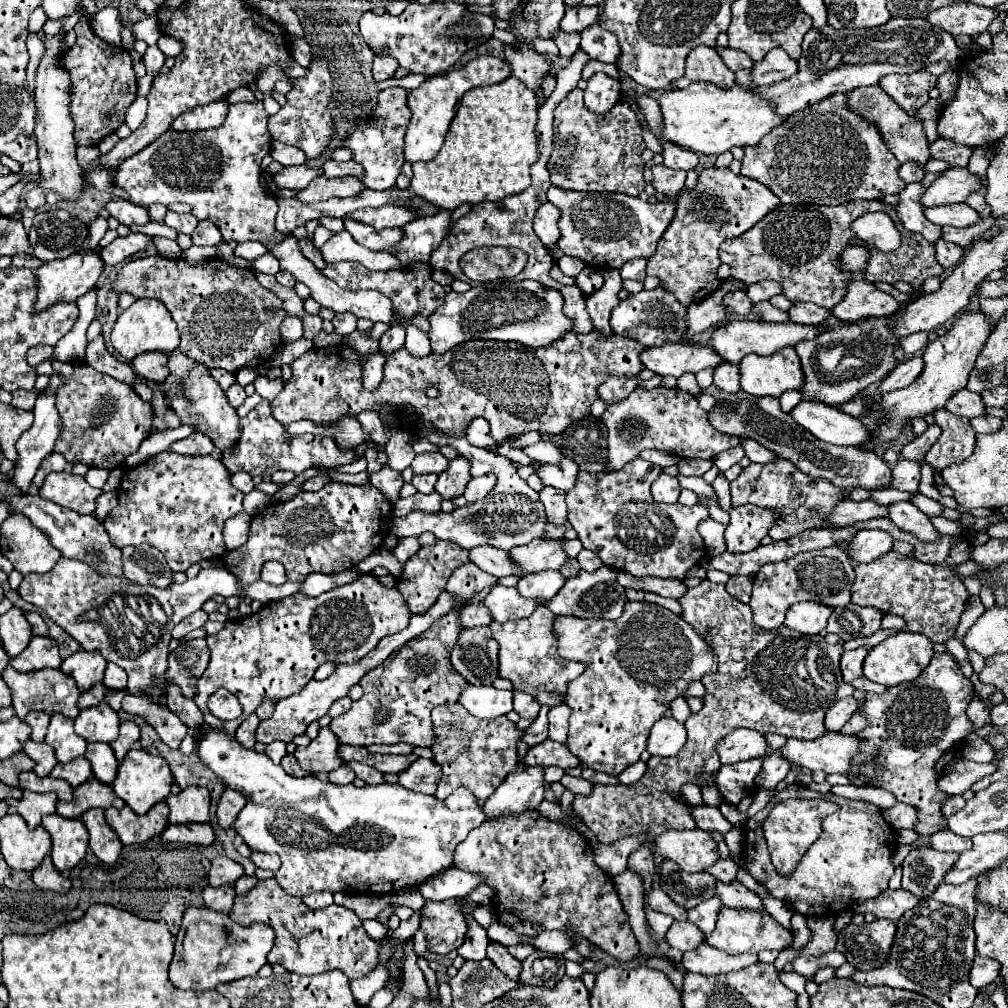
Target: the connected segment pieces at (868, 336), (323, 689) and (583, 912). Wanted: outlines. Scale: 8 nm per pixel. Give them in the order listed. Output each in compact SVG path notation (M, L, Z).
M912 292L908 302L900 302L900 308L892 316L884 318L864 318L852 322L852 326L840 326L840 330L828 330L828 334L820 334L820 338L812 338L810 342L800 342L796 346L796 354L802 362L804 386L800 394L804 398L812 398L816 402L824 402L830 406L840 406L852 400L858 392L868 388L874 382L880 382L894 366L896 356L894 350L900 344L900 336L894 334L892 324L896 316L900 316L910 302L920 298L924 292Z
M444 590L444 592L440 594L440 598L436 600L436 604L434 604L428 612L424 612L424 614L414 614L414 616L410 618L410 624L408 624L406 630L396 632L396 634L392 634L392 636L388 636L388 638L382 638L380 644L378 644L378 648L372 650L368 656L364 656L362 660L358 660L358 662L354 662L354 664L340 664L338 670L336 670L332 676L328 676L326 680L310 680L310 682L304 686L302 692L298 692L298 694L294 694L294 696L290 696L290 698L284 698L284 700L280 700L280 702L276 702L274 714L272 714L270 718L262 720L260 726L256 728L256 740L258 740L258 742L264 742L264 744L270 744L270 742L274 742L274 740L290 742L296 734L304 734L306 726L308 726L312 720L322 718L322 716L328 712L330 704L332 704L334 700L346 696L348 690L350 690L350 686L356 684L368 670L374 670L376 666L380 666L380 664L388 658L388 654L394 654L394 652L400 650L408 640L412 640L412 638L420 636L424 630L428 630L428 626L432 626L432 622L436 622L436 618L442 618L444 614L448 614L448 610L450 610L452 606L456 606L456 598L452 598L452 594L448 594L448 590Z
M538 810L508 814L504 818L494 818L492 822L486 820L456 846L454 866L468 872L482 872L486 876L486 884L496 890L498 920L512 926L520 936L536 936L544 930L568 928L588 938L620 962L632 962L638 956L638 942L628 926L628 918L622 910L612 878L596 866L590 846L572 826L550 822Z

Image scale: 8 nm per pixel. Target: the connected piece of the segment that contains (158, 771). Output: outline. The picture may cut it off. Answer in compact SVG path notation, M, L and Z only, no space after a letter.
M130 750L118 768L118 776L112 788L136 814L146 814L156 802L162 802L168 798L172 784L174 784L174 778L172 778L170 766L162 756L148 754L146 750Z

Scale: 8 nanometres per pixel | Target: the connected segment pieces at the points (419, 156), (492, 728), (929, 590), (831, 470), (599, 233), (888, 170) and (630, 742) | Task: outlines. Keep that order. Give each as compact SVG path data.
M478 56L462 68L452 68L444 74L428 76L418 88L410 90L408 108L412 110L412 120L410 120L410 126L408 126L406 136L404 136L406 160L408 162L432 160L444 144L446 132L448 132L450 122L452 122L452 118L460 106L460 98L464 96L464 92L468 88L474 88L474 86L488 86L488 84L502 82L508 76L510 76L510 66L504 60L494 58L494 56Z
M450 704L450 706L436 706L432 710L432 726L434 726L434 764L442 768L440 782L436 786L436 798L448 798L458 786L468 786L478 800L486 800L498 784L516 768L518 762L518 742L524 736L524 730L518 730L514 722L506 716L496 720L478 720L464 724L464 718L472 716L464 706Z
M960 542L960 554L954 552L944 564L932 566L916 558L904 558L890 550L876 562L854 566L856 580L852 584L852 602L858 606L874 606L884 614L902 616L910 632L920 632L932 642L946 642L954 636L958 620L970 598L964 582L952 574L950 566L966 562L968 552L970 544Z
M754 398L754 400L740 400L740 402L718 402L708 412L708 422L714 430L720 430L724 434L740 436L740 438L754 438L764 448L776 452L780 458L790 460L798 470L812 478L822 478L844 488L866 488L866 490L878 490L886 488L890 484L892 472L888 464L878 458L874 452L864 452L854 446L832 446L828 442L820 442L808 430L798 426L788 414L782 412L778 398Z
M552 186L548 200L560 208L560 240L558 248L568 254L582 258L588 266L598 270L620 268L632 258L650 258L656 254L656 244L664 230L672 222L676 204L656 202L650 204L640 196L628 196L620 192L570 192Z
M834 94L834 96L822 100L822 102L814 104L814 106L804 108L804 112L796 112L796 114L788 116L788 120L786 120L782 126L778 126L776 130L772 130L768 136L764 136L758 146L754 146L754 148L748 146L748 148L744 148L744 152L746 152L746 154L744 154L742 170L740 170L740 172L742 172L744 176L748 176L748 178L752 178L752 180L758 180L760 184L768 186L784 204L844 204L846 200L882 200L882 198L888 196L888 194L898 194L898 192L906 186L906 184L900 180L900 176L898 176L898 166L900 166L900 162L898 162L898 160L894 158L894 154L886 148L886 144L882 142L882 136L878 134L876 126L870 124L870 122L866 122L864 118L860 118L858 114L854 114L854 112L846 106L846 94Z
M628 602L616 622L556 616L554 634L562 658L588 666L586 674L568 684L564 698L572 708L566 746L582 764L610 776L638 762L652 724L670 710L670 702L682 696L690 682L718 668L712 648L696 630L658 604Z

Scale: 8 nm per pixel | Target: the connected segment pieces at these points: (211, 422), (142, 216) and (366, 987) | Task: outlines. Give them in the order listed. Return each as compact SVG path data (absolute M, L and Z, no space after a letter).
M180 348L168 352L168 368L170 376L164 380L164 396L168 400L168 406L180 416L182 424L192 424L196 430L208 434L216 448L226 450L240 438L240 424L236 410L228 404L228 398L224 398L224 390L218 386L218 382L208 374L208 366L198 364L196 360L188 358L180 352Z
M110 200L106 208L108 208L112 218L116 218L120 224L126 224L126 226L150 222L150 216L148 216L146 208L134 206L132 202L126 202L126 200Z
M394 956L388 958L386 962L382 962L380 966L376 966L376 970L372 970L370 976L366 976L366 978L362 978L362 980L352 980L352 982L350 982L352 994L354 994L354 998L356 998L358 1004L364 1006L366 1002L370 1002L370 998L372 998L372 994L374 994L376 990L384 988L386 978L390 978L390 968L388 968L388 964L392 964L392 960L394 960Z

